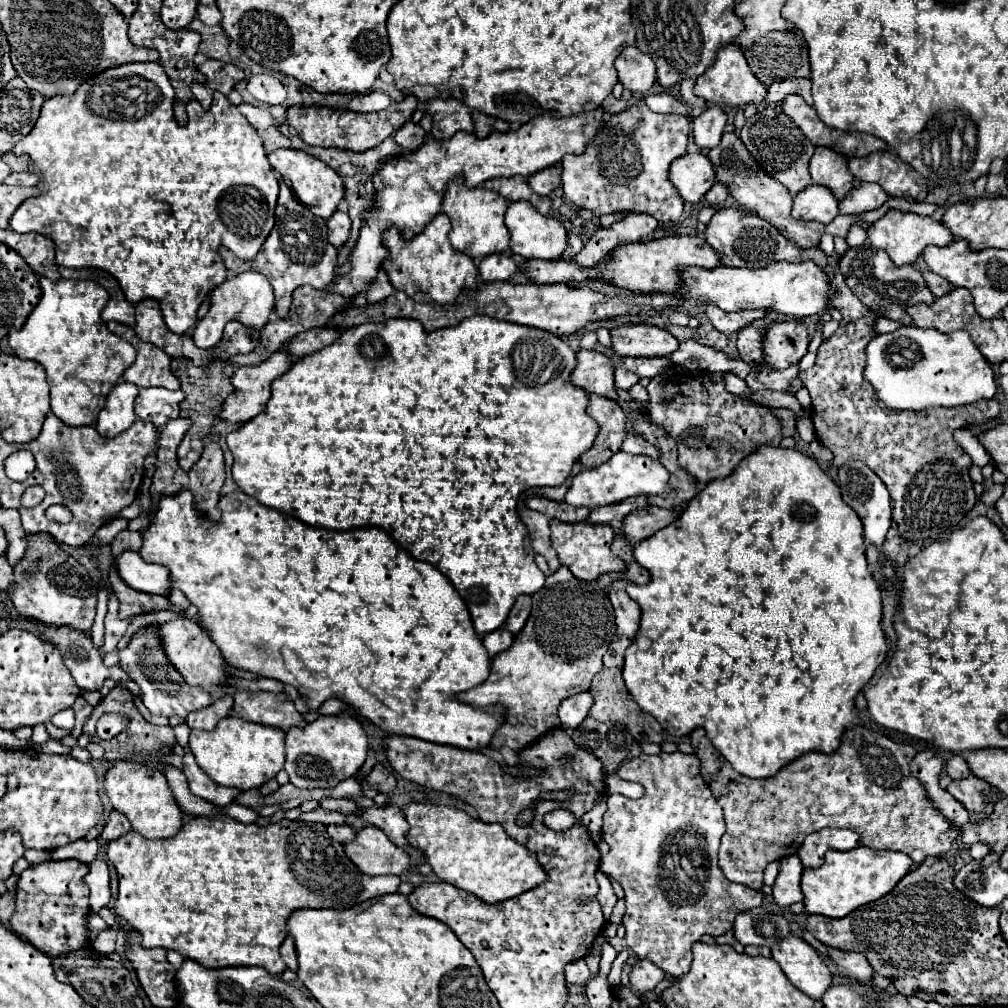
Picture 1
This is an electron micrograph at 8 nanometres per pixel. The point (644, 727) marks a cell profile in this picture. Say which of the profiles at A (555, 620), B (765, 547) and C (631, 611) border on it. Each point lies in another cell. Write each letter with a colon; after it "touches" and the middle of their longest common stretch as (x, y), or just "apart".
A: touches (602, 664)
B: touches (631, 695)
C: touches (624, 636)

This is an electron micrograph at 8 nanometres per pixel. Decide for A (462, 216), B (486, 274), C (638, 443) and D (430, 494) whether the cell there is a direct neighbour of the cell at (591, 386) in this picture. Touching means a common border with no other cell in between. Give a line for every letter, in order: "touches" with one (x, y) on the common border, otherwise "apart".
A: apart
B: apart
C: apart
D: touches (571, 379)

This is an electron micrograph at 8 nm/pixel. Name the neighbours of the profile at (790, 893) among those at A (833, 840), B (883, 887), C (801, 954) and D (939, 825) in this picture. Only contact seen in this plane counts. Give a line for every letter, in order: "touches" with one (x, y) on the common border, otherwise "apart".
A: touches (801, 860)
B: touches (800, 885)
C: apart
D: touches (788, 856)

